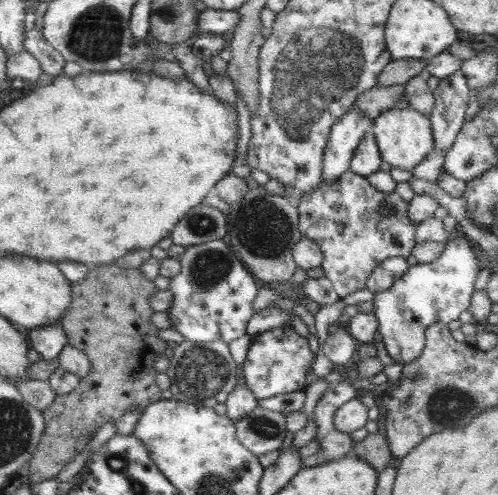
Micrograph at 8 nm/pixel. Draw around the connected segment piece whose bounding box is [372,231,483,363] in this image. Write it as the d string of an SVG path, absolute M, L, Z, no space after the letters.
M456 232L445 242L442 254L429 263L417 263L397 278L390 288L373 294L373 313L379 322L380 332L388 354L394 362L412 362L425 347L425 330L436 322L448 324L471 303L474 282L482 268L480 250L472 248L464 235Z

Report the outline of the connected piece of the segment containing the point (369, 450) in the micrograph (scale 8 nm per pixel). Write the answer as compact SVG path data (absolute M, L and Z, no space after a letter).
M378 432L368 433L368 436L363 440L354 442L354 453L360 460L370 464L379 473L394 458L388 445L389 442L386 435Z

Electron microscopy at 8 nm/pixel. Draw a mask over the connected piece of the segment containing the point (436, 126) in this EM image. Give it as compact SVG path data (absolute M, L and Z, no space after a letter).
M457 71L439 79L433 95L435 105L429 119L434 137L434 151L447 151L465 123L470 89L466 75Z

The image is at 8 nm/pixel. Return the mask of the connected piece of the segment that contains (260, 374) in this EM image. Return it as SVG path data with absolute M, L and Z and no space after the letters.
M293 327L274 328L259 334L250 343L246 360L243 362L243 376L246 388L257 400L268 399L287 392L306 389L306 373L312 370L316 353L312 353L308 341L298 335Z

